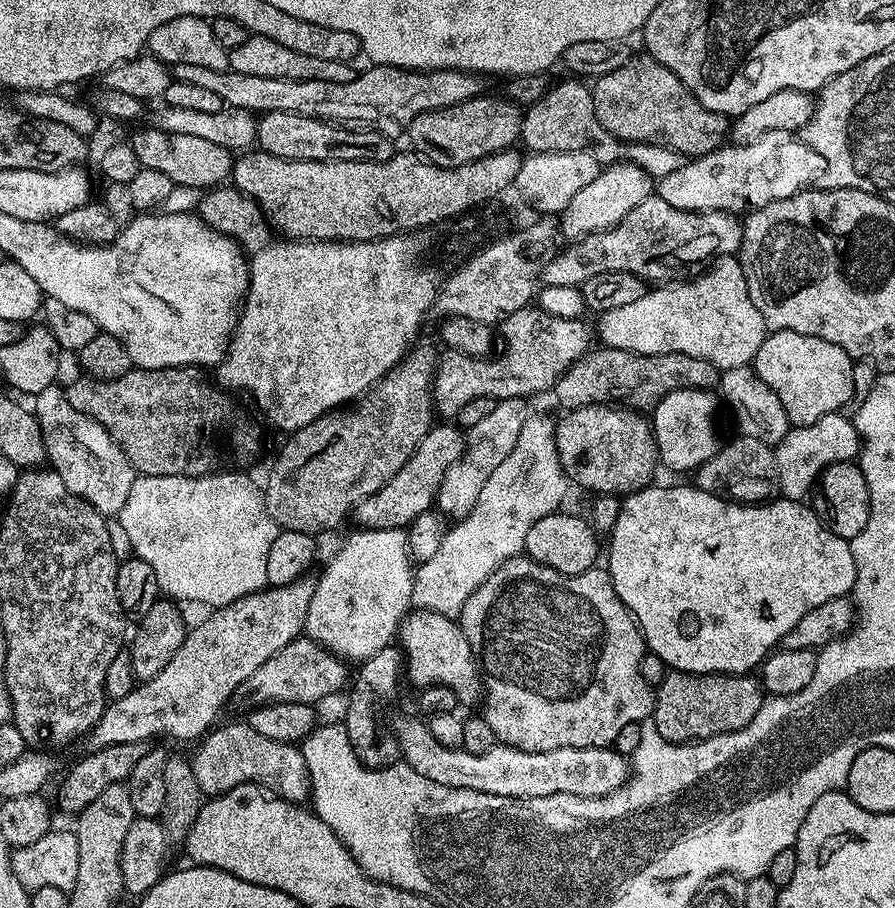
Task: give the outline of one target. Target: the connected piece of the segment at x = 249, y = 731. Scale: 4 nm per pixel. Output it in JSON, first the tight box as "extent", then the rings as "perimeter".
{"extent":[190,722,312,802],"perimeter":[[[247,722],[222,724],[213,727],[195,745],[195,748],[197,747],[196,753],[190,756],[194,776],[197,778],[198,786],[201,787],[205,797],[221,796],[223,792],[229,792],[230,789],[239,784],[259,784],[261,788],[268,789],[269,792],[279,796],[281,800],[304,802],[309,799],[312,783],[308,778],[304,753],[296,744],[287,744],[286,742],[278,742],[274,738],[266,738],[266,734],[258,734]]]}

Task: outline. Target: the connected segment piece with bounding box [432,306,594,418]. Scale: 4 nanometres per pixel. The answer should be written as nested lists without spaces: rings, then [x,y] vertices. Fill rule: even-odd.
[[[538,306],[514,310],[510,318],[498,325],[504,339],[504,349],[495,356],[467,356],[461,352],[448,352],[439,361],[435,380],[432,381],[432,402],[441,417],[455,418],[458,410],[474,398],[509,400],[533,398],[539,392],[551,393],[568,367],[581,360],[593,347],[594,332],[584,325],[583,319],[558,318],[543,312]]]

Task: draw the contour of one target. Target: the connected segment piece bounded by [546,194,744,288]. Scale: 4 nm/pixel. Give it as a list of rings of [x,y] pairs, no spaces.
[[[653,194],[646,198],[646,202],[638,202],[638,206],[634,206],[634,210],[630,210],[630,214],[626,214],[626,218],[622,218],[622,222],[618,222],[615,228],[607,228],[605,232],[592,232],[584,239],[571,243],[565,252],[557,251],[547,261],[546,280],[554,286],[575,288],[594,278],[594,274],[614,274],[617,270],[622,270],[642,278],[652,286],[687,282],[701,275],[713,258],[739,253],[743,238],[744,225],[733,213],[678,210],[660,195]]]

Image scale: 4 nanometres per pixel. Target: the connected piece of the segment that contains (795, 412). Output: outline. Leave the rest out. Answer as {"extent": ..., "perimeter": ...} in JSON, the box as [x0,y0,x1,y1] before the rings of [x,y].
{"extent":[754,331,854,426],"perimeter":[[[769,331],[764,337],[762,346],[758,350],[754,367],[758,378],[778,394],[782,406],[786,409],[788,423],[792,426],[813,424],[831,412],[840,412],[850,402],[850,394],[854,394],[854,374],[852,357],[842,350],[842,346],[834,346],[834,342],[826,342],[822,338],[814,338],[797,332]]]}

